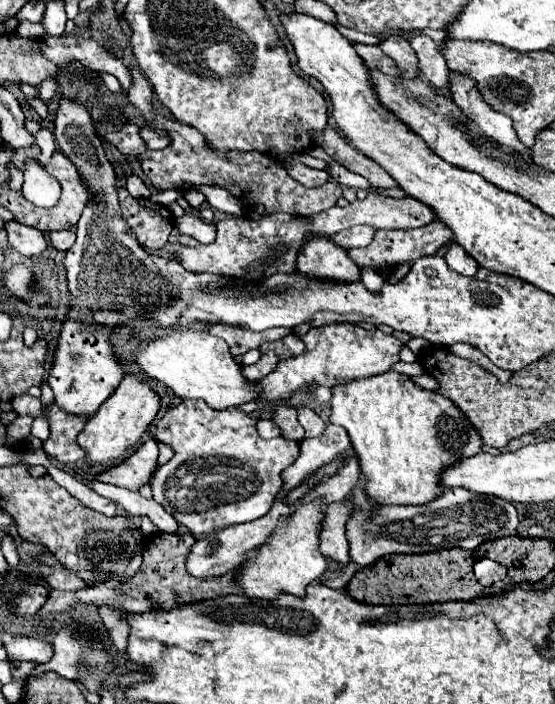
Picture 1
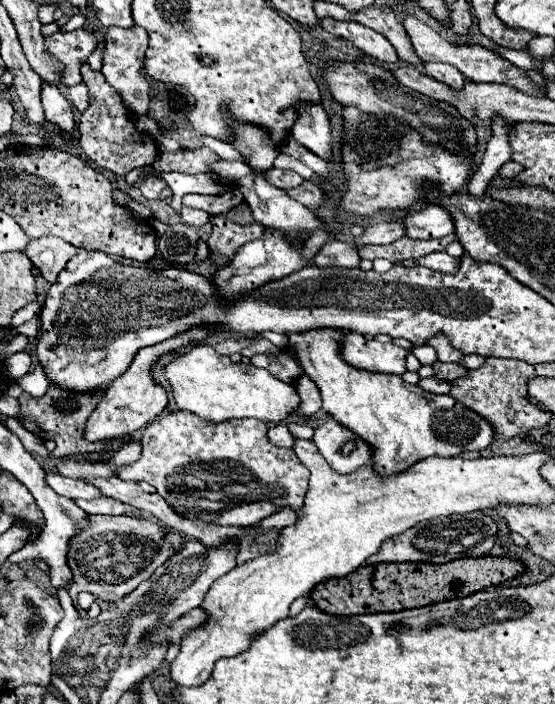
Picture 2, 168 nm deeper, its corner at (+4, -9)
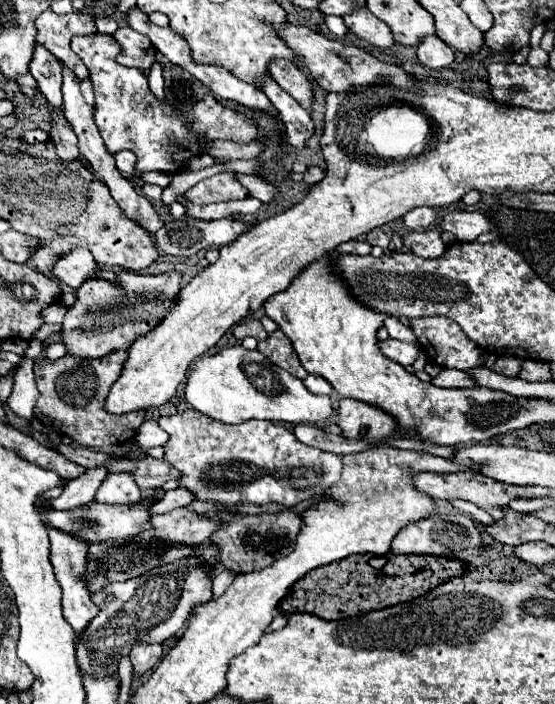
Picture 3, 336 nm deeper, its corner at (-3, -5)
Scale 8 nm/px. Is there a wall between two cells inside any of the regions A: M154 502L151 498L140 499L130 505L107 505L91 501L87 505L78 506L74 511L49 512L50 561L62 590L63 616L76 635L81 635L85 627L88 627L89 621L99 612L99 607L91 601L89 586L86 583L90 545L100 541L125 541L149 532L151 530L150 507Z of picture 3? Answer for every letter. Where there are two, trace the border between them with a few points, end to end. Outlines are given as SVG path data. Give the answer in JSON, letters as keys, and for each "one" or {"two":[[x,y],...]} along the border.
{"A":{"two":[[51,529],[58,528],[68,533],[79,535],[90,544]]}}

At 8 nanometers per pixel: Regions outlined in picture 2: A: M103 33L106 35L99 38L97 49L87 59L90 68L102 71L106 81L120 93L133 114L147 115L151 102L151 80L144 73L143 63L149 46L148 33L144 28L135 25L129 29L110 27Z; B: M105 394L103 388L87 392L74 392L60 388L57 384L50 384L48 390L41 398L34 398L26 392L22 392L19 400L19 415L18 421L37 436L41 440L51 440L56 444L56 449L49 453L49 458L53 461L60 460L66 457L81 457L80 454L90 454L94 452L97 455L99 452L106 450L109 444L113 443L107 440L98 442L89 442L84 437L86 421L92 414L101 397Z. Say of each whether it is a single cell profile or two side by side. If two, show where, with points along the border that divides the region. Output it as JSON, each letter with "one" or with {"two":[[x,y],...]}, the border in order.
{"A":{"two":[[103,36],[104,48],[101,57],[101,70]]},"B":"one"}

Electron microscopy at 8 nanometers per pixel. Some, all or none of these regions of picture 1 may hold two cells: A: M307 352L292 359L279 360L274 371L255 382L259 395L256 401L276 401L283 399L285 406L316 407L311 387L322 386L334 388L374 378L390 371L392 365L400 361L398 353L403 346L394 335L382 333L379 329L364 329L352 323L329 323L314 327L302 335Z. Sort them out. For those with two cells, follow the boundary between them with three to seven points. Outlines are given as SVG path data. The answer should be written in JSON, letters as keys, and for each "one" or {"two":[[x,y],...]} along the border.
{"A":"one"}

